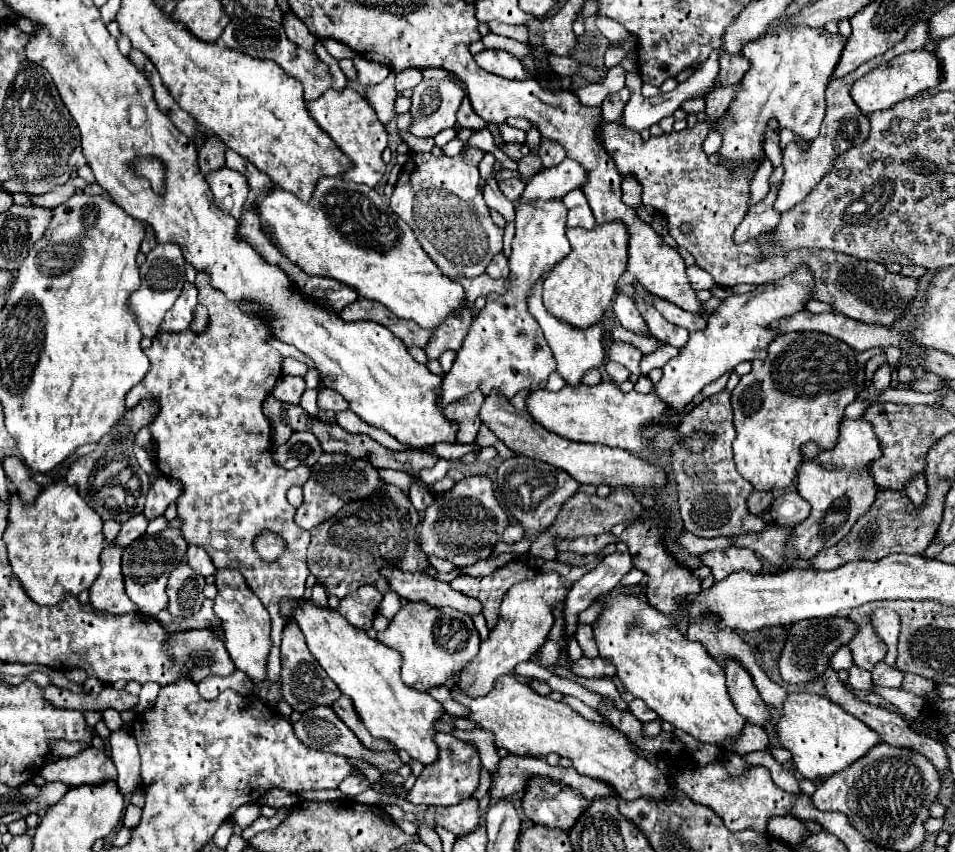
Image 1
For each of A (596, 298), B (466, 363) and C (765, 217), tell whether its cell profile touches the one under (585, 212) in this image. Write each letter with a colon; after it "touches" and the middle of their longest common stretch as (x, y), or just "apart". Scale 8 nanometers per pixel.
A: touches (583, 227)
B: touches (566, 212)
C: apart

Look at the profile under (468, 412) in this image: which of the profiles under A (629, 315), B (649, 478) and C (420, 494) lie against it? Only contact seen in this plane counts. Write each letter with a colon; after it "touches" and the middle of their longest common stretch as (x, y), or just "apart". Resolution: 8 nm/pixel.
A: apart
B: touches (479, 410)
C: apart

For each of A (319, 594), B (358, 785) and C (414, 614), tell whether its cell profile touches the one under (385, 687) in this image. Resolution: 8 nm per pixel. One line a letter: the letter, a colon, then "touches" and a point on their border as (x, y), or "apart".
A: touches (317, 604)
B: apart
C: touches (401, 666)

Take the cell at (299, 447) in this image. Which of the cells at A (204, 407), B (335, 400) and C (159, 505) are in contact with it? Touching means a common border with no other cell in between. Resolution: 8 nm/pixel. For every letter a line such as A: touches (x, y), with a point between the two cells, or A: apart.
A: touches (282, 466)
B: apart
C: apart

